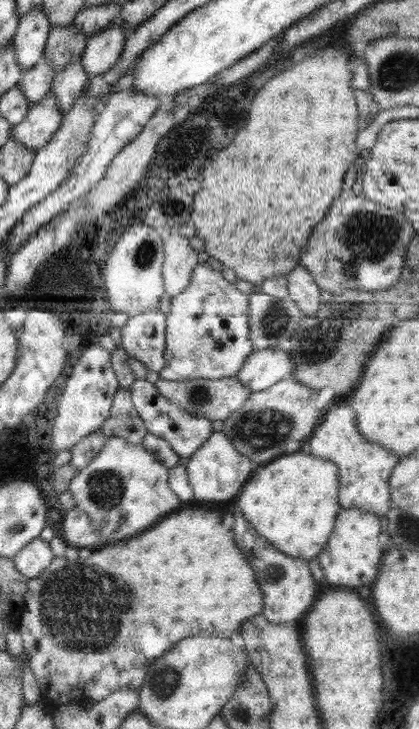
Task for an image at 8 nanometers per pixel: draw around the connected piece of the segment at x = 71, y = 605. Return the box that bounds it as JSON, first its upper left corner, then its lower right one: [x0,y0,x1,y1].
[18,510,264,708]

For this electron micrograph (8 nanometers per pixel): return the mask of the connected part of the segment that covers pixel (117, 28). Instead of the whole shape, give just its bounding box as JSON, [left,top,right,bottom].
[79,21,128,78]

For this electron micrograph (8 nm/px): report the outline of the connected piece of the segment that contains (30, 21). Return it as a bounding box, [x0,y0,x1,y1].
[12,6,50,69]

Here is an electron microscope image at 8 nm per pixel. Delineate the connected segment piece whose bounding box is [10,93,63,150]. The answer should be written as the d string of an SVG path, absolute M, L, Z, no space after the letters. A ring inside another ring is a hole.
M48 93L37 103L31 105L26 118L13 125L10 135L34 150L41 149L62 124L60 101Z

